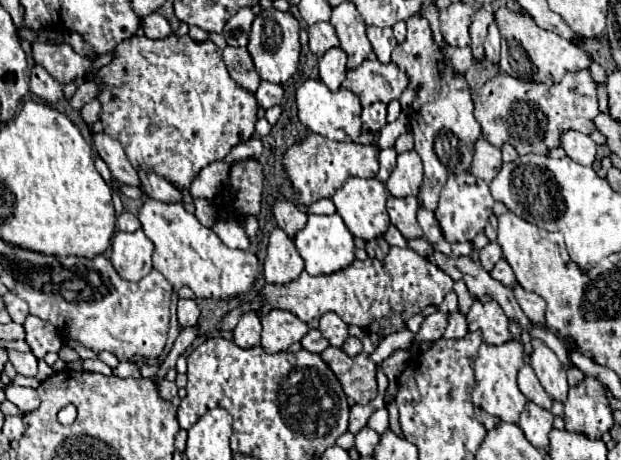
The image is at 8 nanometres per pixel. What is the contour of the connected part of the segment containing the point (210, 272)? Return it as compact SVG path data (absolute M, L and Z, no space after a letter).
M146 199L146 203L140 209L140 223L144 233L154 241L154 269L158 269L170 283L172 283L172 301L170 305L170 328L168 341L159 356L158 363L153 366L140 367L141 376L152 379L157 387L160 387L160 395L166 399L172 399L178 395L176 383L170 383L166 379L157 377L157 370L170 352L176 335L180 333L177 321L177 292L182 285L188 285L196 297L212 297L212 299L228 299L236 297L244 291L252 289L252 283L258 275L258 257L254 253L242 251L242 249L230 249L226 247L220 237L198 223L198 219L188 213L180 203L160 203L154 199Z

